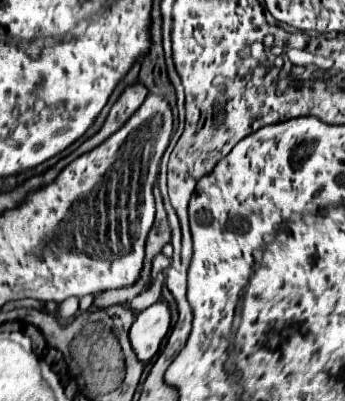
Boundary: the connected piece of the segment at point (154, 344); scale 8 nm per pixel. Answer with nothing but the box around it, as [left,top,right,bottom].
[130,301,170,363]

